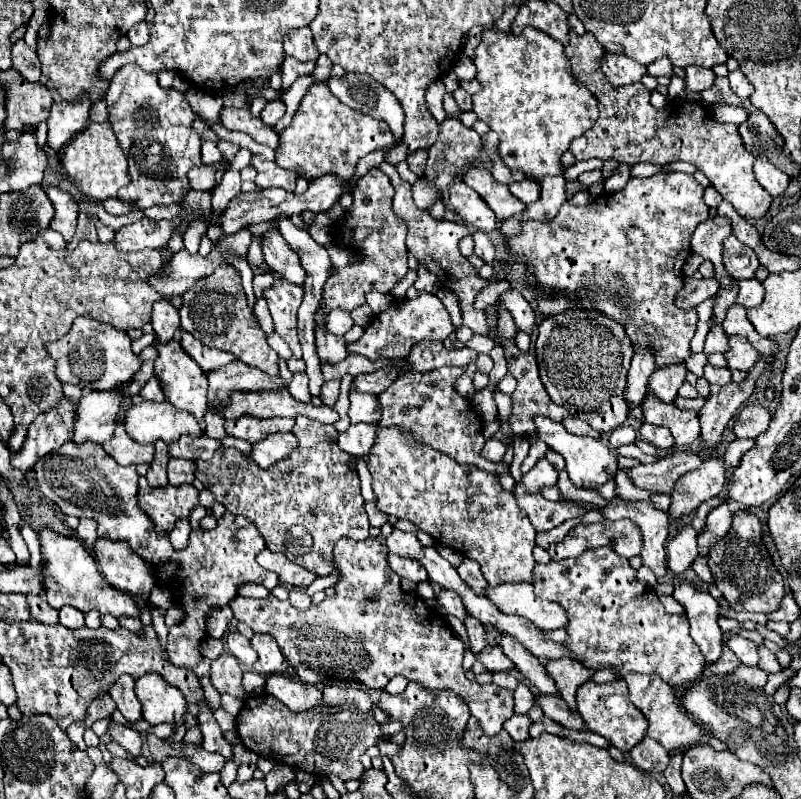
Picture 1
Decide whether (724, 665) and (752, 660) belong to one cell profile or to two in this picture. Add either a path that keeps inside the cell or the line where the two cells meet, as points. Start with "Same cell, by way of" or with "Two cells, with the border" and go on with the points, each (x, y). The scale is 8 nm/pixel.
Two cells, with the border (735, 635), (727, 641), (727, 645), (741, 663)

